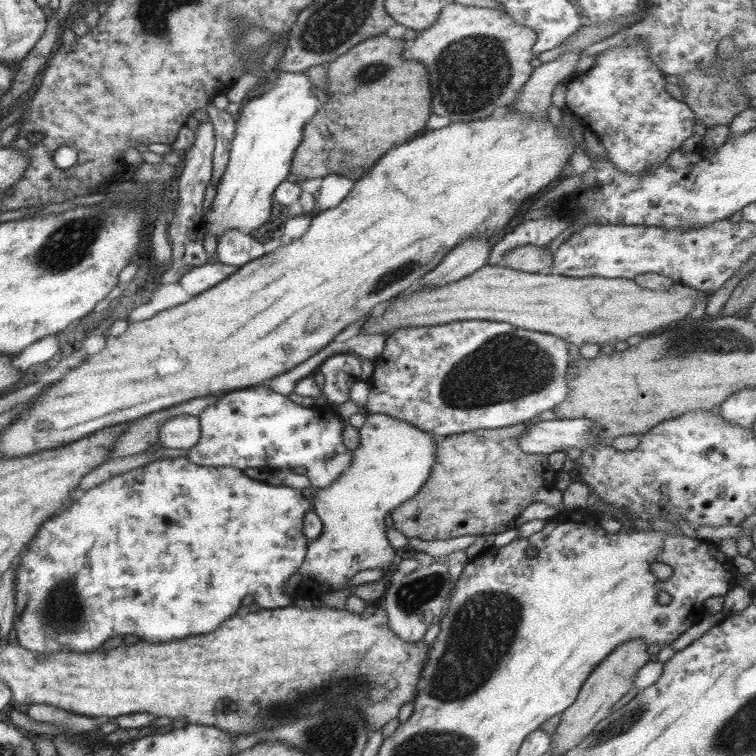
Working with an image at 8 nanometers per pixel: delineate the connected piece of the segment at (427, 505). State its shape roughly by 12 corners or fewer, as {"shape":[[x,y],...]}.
{"shape":[[527,426],[437,438],[407,539],[497,535],[553,488]]}

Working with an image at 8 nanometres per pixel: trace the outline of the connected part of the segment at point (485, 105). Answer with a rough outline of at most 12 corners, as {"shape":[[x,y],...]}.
{"shape":[[441,8],[400,58],[427,68],[433,114],[489,117],[533,70],[534,30]]}

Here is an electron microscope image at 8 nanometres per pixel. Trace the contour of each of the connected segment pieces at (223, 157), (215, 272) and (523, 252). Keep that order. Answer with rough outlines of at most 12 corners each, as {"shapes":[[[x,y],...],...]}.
{"shapes":[[[213,106],[203,108],[215,138],[210,182],[216,191],[228,163],[234,116]],[[206,262],[178,283],[192,297],[233,274],[238,266]],[[546,246],[511,248],[498,265],[526,273],[553,266]]]}

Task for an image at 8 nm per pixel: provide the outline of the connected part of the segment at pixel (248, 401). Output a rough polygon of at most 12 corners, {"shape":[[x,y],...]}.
{"shape":[[266,382],[198,416],[197,466],[305,468],[328,487],[353,454],[329,406]]}

